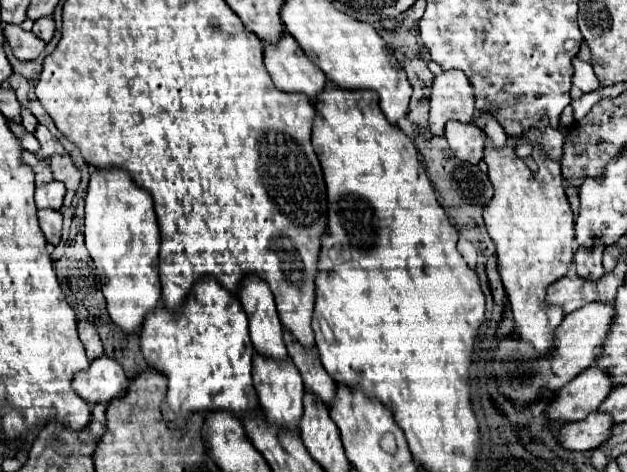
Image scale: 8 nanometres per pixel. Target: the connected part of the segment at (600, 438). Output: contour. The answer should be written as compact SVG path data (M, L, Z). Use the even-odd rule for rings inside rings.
M593 412L585 420L565 424L555 436L561 448L573 452L587 452L601 446L611 436L611 416Z

